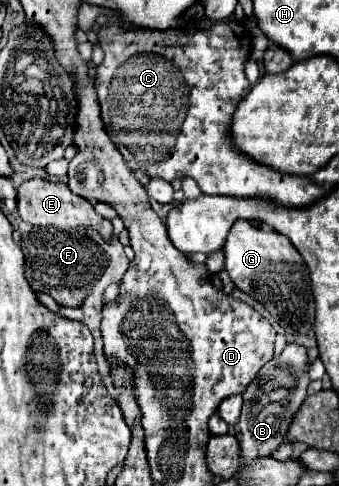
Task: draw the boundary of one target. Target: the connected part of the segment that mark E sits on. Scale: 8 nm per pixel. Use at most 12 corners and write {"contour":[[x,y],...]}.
{"contour":[[30,178],[18,188],[18,214],[32,226],[96,230],[110,220],[66,182]]}

